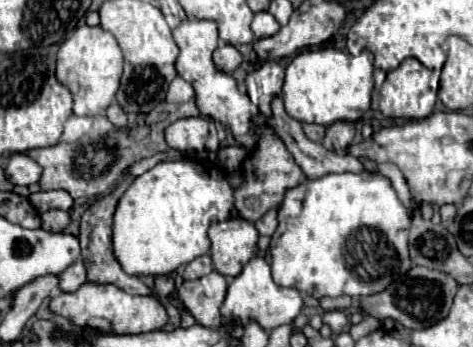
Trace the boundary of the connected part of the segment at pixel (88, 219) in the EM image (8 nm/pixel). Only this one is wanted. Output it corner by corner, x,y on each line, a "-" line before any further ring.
178,152
176,155
171,153
157,153
156,155
142,159
131,166
131,169
127,171
123,183
119,183
109,195
105,195
103,199
95,201
81,217
81,233
79,233
79,241
81,241
81,251
83,251
83,263
87,267
87,277
91,283
99,283
99,285
105,285
105,283
111,283
111,285
117,285
119,289
131,293
131,295
153,295
153,291
139,277
133,277
133,275
127,275
121,265
117,263
117,259
113,257
113,247
111,247
111,225
113,225
113,211
115,211
115,205
119,201
119,197
123,195
123,191
131,185
131,181
135,177
142,175
145,171
153,168
153,165
157,161
164,160
179,160
183,159
183,153

